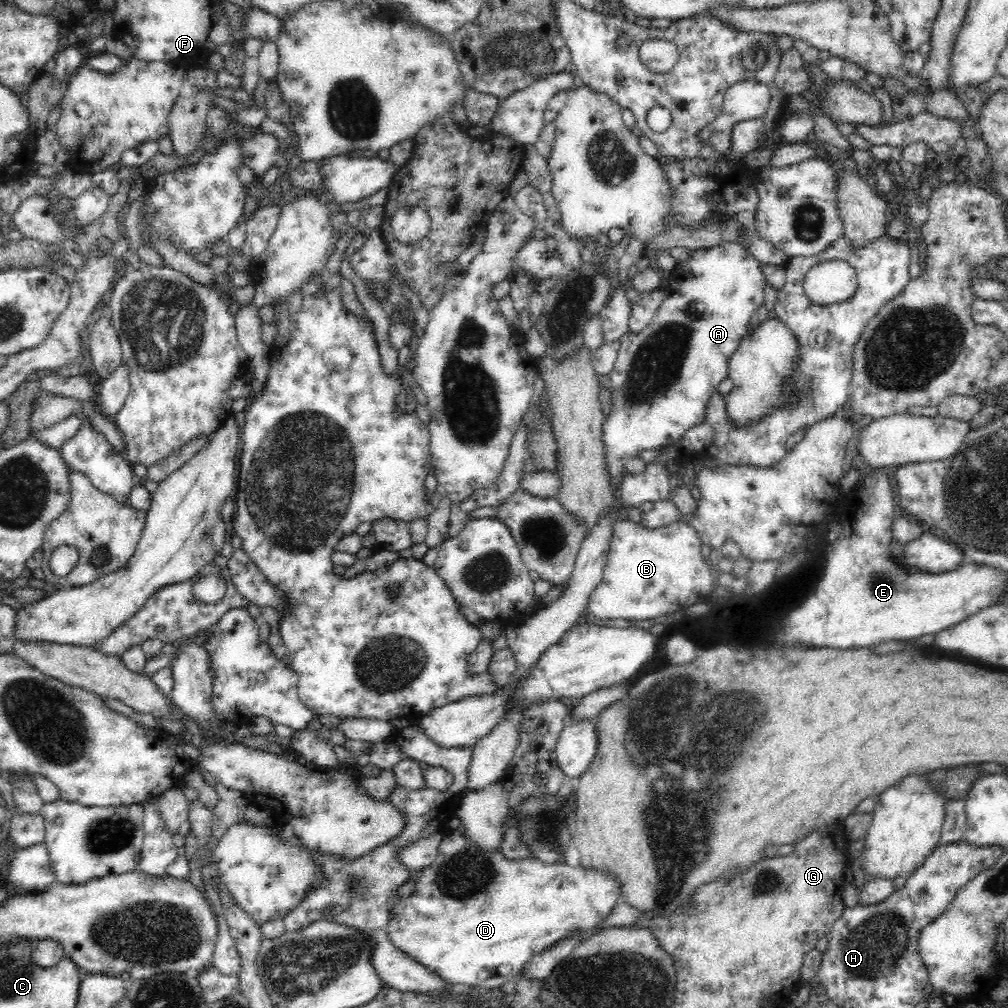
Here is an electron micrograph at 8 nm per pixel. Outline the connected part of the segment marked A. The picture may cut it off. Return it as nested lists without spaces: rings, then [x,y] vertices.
[[[726,242],[722,245],[700,248],[694,250],[686,257],[686,260],[676,263],[674,268],[669,270],[668,282],[665,287],[667,293],[662,305],[657,309],[652,322],[639,333],[628,331],[622,338],[620,350],[618,351],[616,364],[609,372],[609,387],[611,394],[610,412],[604,415],[602,422],[602,445],[604,452],[604,461],[606,461],[606,471],[610,475],[610,487],[617,493],[617,489],[623,476],[627,474],[623,461],[628,458],[639,457],[646,450],[662,450],[663,448],[671,447],[672,443],[682,442],[684,433],[691,429],[692,426],[701,425],[707,417],[707,404],[710,397],[714,393],[724,390],[728,383],[728,367],[729,358],[737,351],[740,341],[745,337],[748,328],[748,323],[756,310],[760,310],[764,306],[764,275],[760,269],[760,262],[756,260],[752,253],[746,251],[740,244],[736,242]]]

